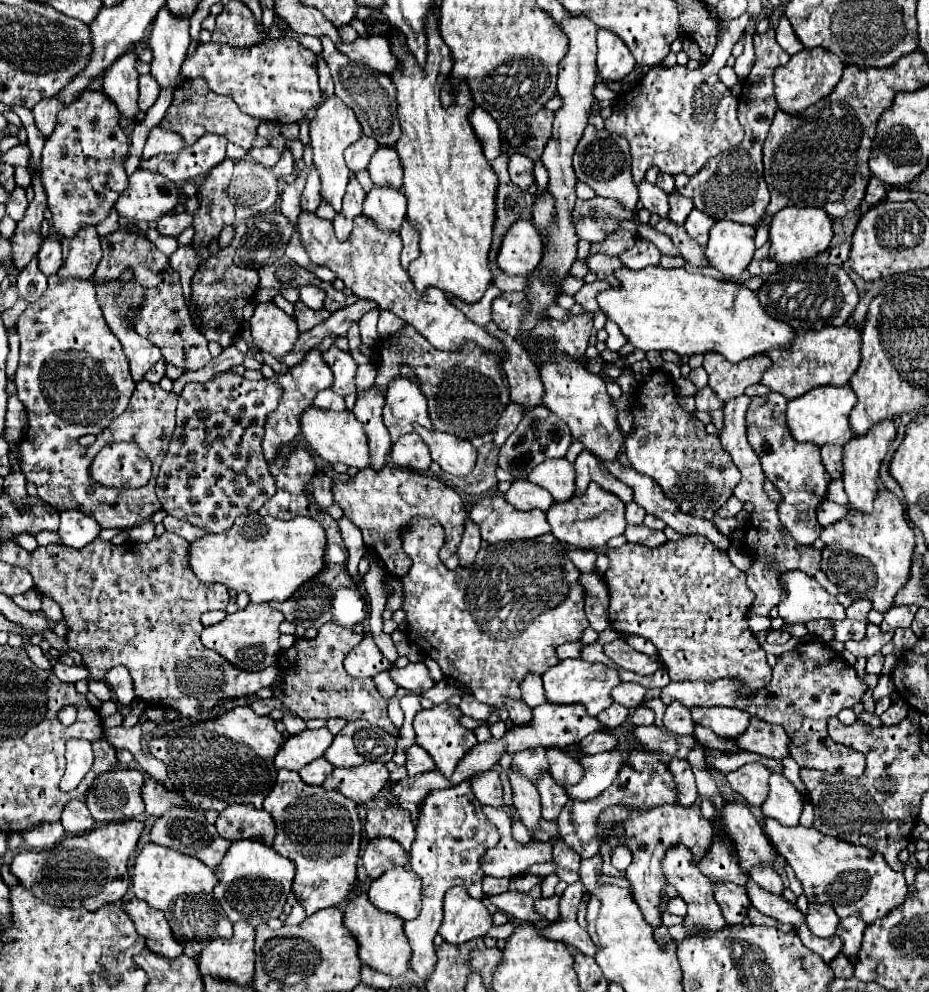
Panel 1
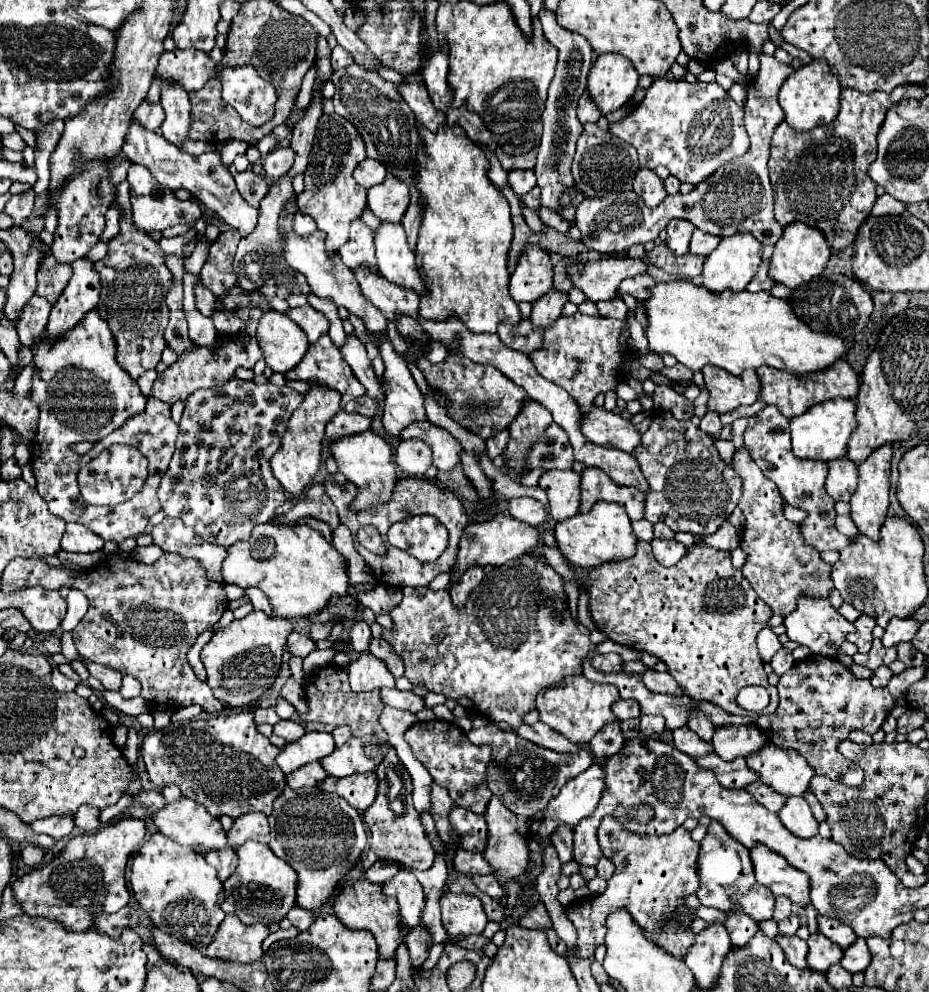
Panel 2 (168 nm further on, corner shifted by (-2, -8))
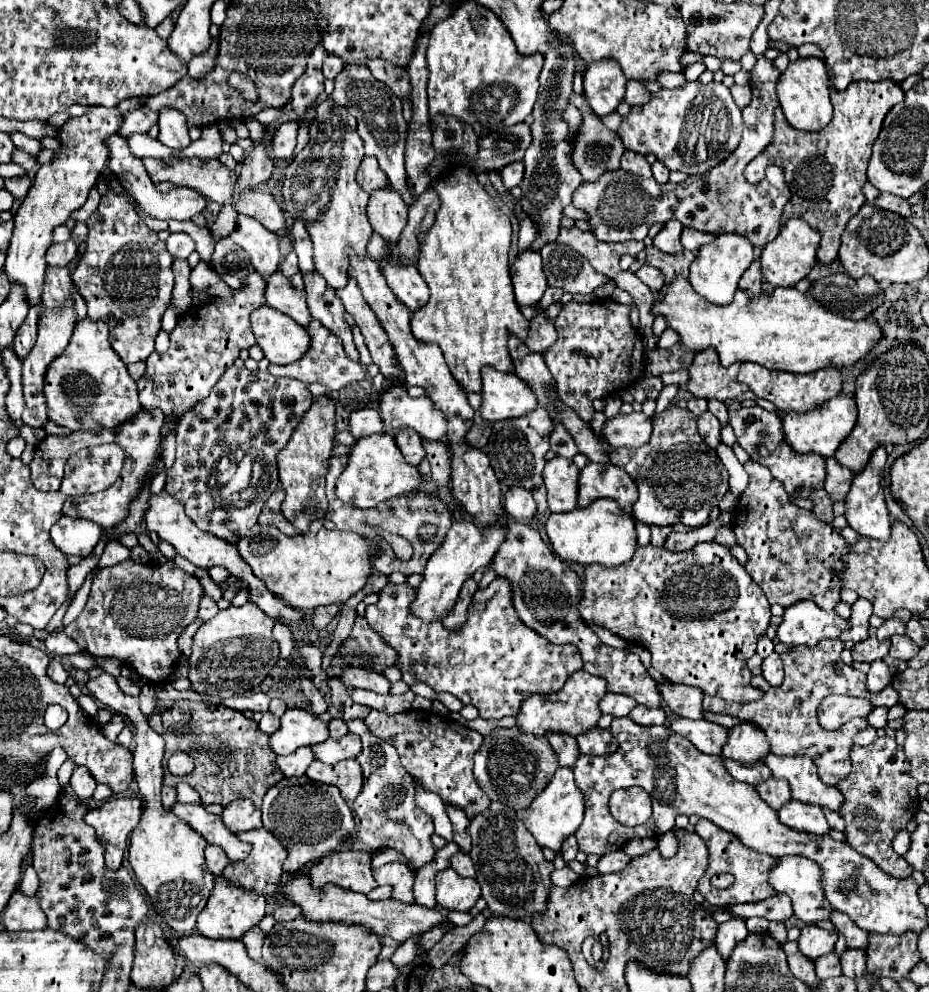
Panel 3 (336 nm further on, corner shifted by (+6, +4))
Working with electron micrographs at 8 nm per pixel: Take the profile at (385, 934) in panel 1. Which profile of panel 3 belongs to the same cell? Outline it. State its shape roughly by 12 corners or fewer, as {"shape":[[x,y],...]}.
{"shape":[[328,853],[310,867],[314,887],[370,893],[372,855]]}

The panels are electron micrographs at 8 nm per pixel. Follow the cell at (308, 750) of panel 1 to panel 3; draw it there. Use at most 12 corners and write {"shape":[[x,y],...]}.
{"shape":[[288,709],[270,735],[276,755],[328,739],[328,725]]}

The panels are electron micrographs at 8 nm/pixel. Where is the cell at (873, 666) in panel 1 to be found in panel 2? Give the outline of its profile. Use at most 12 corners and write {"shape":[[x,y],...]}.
{"shape":[[886,665],[874,671],[870,683],[886,687],[892,671]]}

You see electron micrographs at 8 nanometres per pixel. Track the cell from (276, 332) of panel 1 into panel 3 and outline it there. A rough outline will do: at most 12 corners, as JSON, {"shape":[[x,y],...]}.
{"shape":[[268,305],[252,317],[264,357],[290,365],[310,349],[308,331]]}

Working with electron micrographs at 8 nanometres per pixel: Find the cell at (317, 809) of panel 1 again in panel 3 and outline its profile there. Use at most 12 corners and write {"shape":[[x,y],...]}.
{"shape":[[288,777],[262,823],[298,873],[354,831],[334,785]]}

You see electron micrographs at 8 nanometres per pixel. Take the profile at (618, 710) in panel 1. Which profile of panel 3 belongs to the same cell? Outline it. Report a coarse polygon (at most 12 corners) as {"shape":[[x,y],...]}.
{"shape":[[598,727],[576,741],[582,755],[618,749],[610,731]]}

